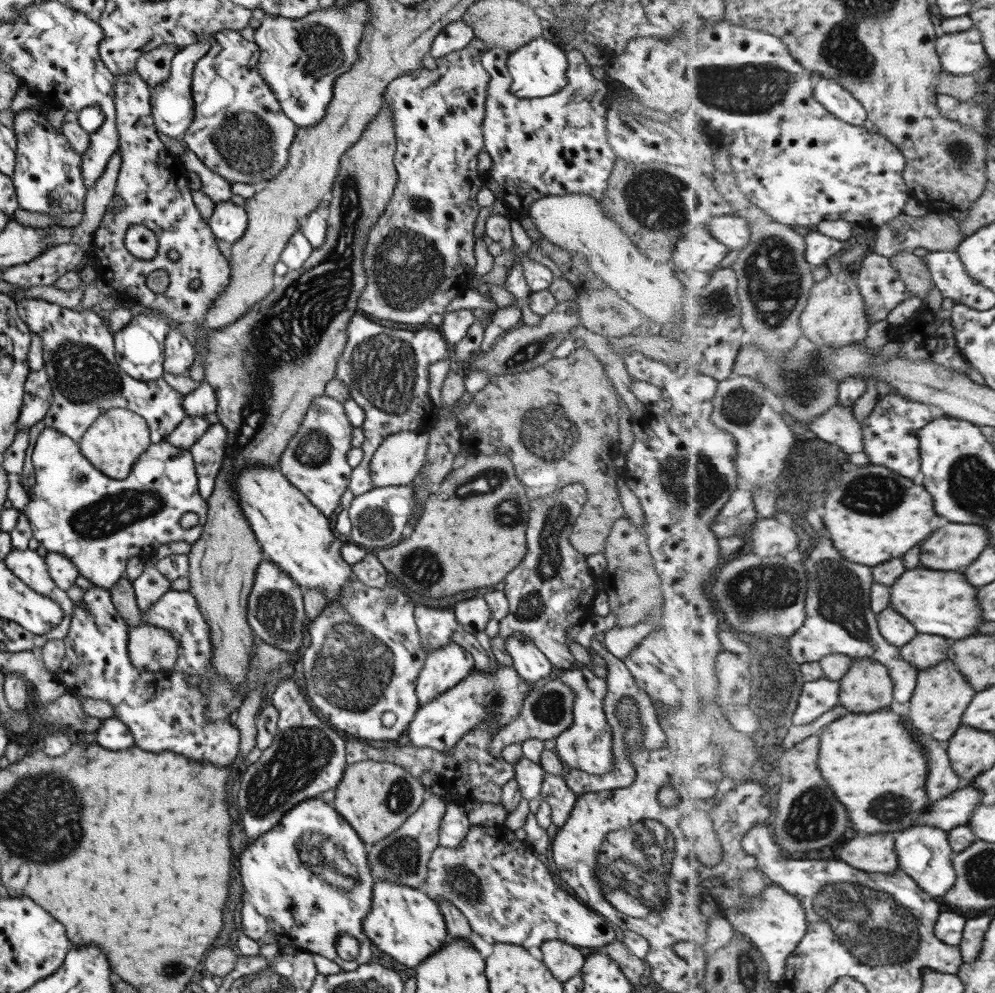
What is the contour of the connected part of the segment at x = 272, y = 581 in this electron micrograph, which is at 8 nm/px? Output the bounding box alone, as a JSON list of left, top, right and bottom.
[246,560,303,653]

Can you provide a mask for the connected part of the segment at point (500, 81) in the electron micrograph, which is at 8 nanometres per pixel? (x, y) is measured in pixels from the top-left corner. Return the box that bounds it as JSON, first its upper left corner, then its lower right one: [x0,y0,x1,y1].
[480,47,617,220]

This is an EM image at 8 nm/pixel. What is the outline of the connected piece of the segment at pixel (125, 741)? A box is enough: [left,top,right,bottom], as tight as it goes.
[93,717,135,751]

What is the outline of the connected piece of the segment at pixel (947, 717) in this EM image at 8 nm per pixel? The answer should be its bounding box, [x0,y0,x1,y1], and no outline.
[908,660,975,741]

